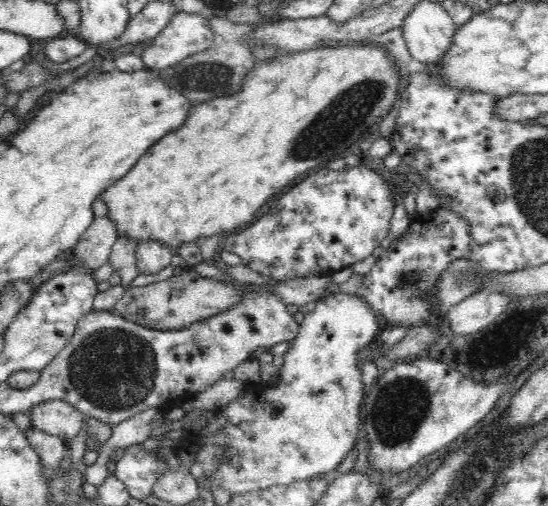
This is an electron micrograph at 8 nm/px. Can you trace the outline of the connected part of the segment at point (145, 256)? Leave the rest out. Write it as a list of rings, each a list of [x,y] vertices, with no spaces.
[[[158,240],[139,242],[135,256],[140,274],[157,274],[177,262],[177,254]]]

